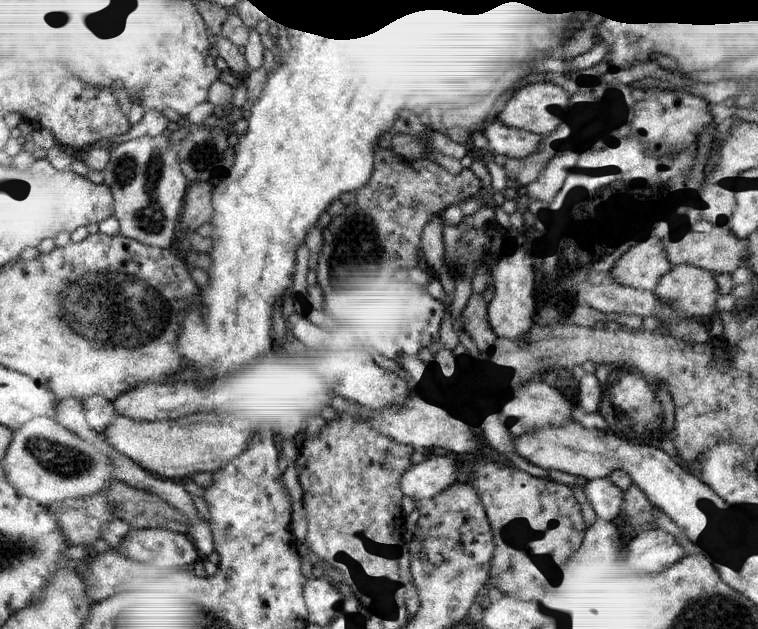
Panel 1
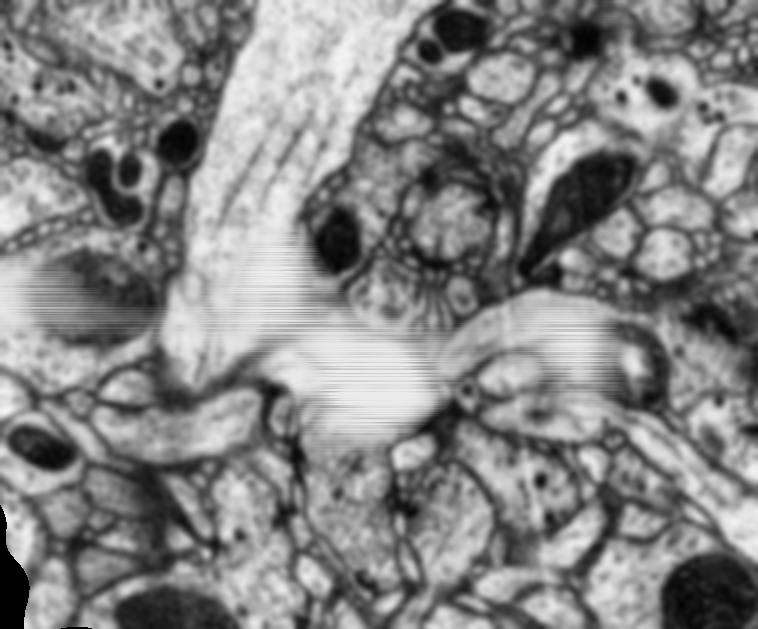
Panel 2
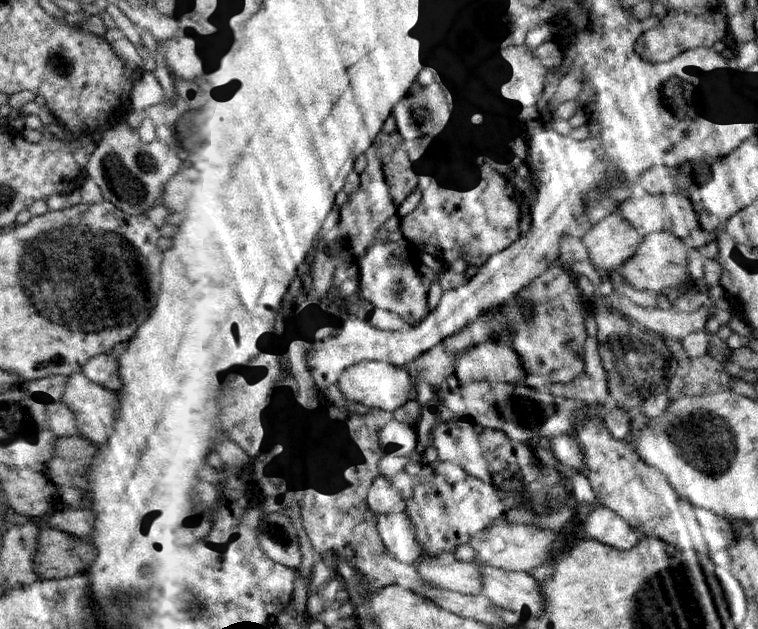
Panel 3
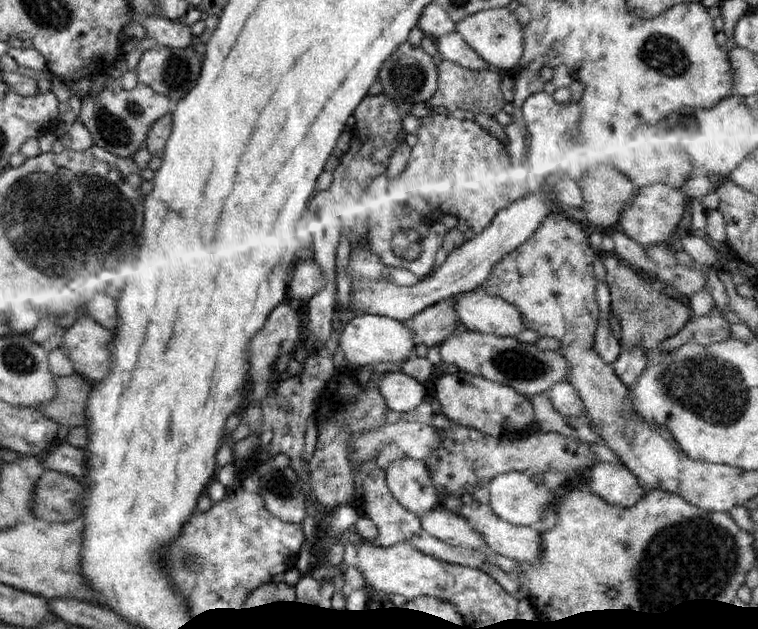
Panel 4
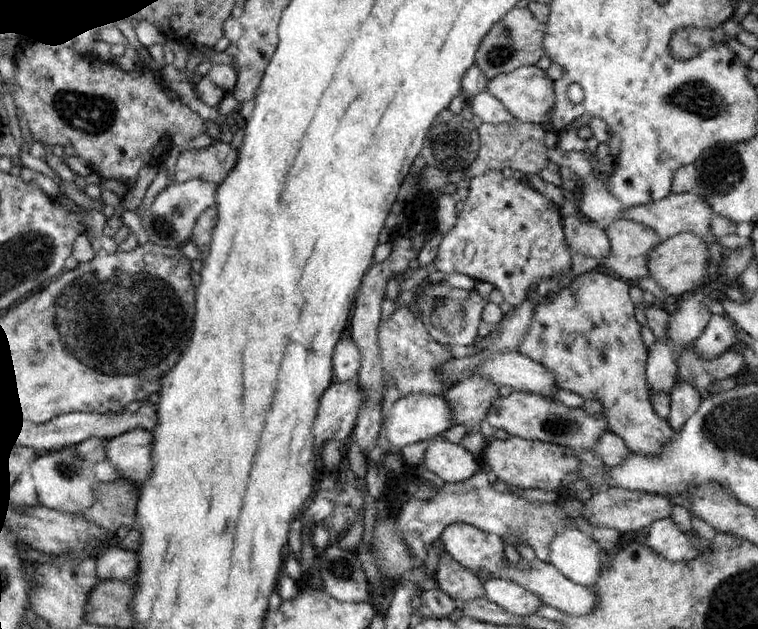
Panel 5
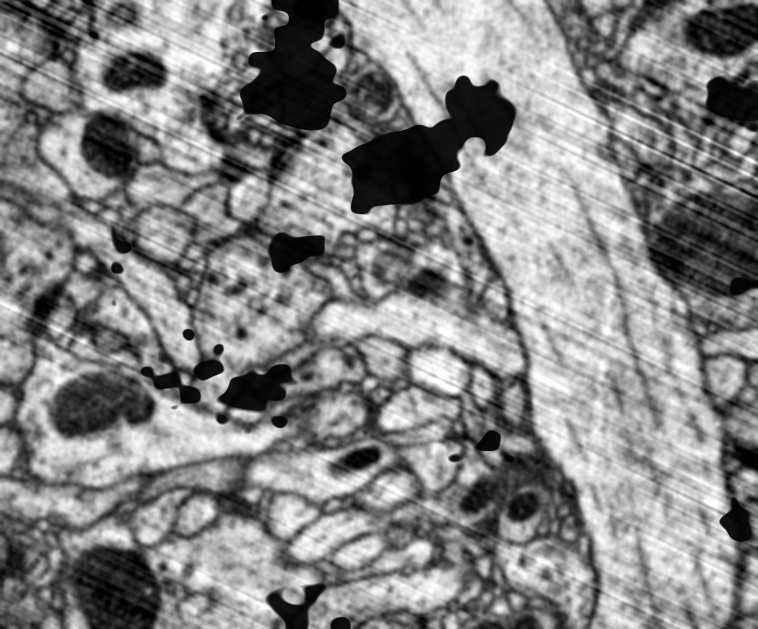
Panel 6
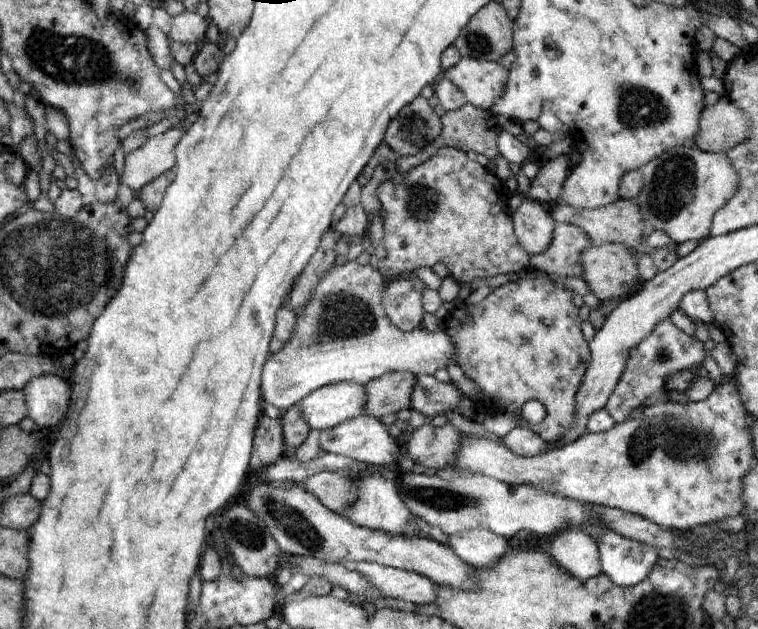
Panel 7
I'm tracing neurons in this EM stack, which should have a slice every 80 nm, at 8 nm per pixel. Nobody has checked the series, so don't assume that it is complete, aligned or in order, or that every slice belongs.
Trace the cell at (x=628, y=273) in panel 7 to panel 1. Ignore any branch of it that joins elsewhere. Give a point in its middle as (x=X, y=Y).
(x=692, y=291)

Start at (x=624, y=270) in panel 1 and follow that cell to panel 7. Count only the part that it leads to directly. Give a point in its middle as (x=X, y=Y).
(x=564, y=258)

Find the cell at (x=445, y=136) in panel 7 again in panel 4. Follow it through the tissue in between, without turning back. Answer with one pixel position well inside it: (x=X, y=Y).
(x=458, y=89)

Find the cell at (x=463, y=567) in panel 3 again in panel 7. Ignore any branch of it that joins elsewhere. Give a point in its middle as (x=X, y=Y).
(x=392, y=582)

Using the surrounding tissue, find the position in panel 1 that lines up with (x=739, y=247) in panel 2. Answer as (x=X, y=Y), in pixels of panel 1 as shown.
(x=754, y=288)

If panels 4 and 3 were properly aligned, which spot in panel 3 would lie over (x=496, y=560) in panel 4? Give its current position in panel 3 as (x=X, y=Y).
(x=484, y=606)

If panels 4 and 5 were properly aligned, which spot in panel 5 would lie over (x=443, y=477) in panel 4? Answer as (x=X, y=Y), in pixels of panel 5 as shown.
(x=507, y=543)

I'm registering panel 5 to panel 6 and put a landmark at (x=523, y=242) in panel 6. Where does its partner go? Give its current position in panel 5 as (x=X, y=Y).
(x=310, y=304)

